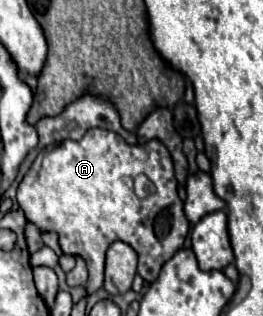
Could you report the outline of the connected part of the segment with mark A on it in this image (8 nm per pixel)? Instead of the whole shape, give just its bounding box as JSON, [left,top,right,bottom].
[16,128,190,294]

